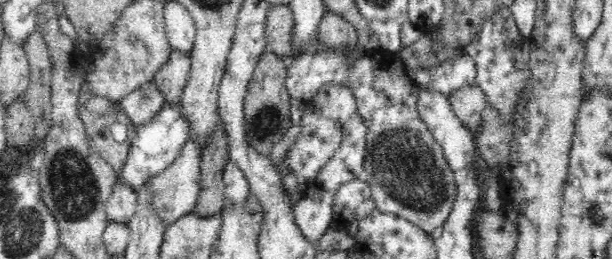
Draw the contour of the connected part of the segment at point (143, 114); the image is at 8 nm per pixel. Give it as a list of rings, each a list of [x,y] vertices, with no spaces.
[[[155,80],[144,83],[135,91],[129,93],[121,100],[123,111],[131,118],[132,123],[139,127],[147,123],[161,107],[164,106],[165,96],[157,88]]]

